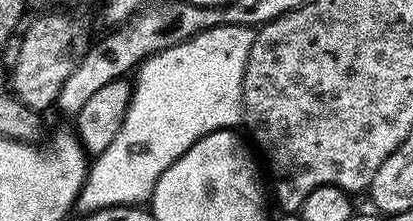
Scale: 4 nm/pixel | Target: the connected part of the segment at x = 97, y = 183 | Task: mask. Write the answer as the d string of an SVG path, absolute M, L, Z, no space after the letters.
M217 26L211 30L200 32L188 40L178 42L172 48L162 50L159 54L153 54L151 58L146 59L141 66L137 67L138 79L133 79L132 82L132 93L128 112L124 116L124 124L120 124L120 132L116 132L116 140L112 140L112 144L108 144L108 148L104 148L104 152L89 163L86 183L82 185L83 192L90 194L92 200L114 200L117 204L145 203L145 198L147 201L153 195L160 176L181 154L188 152L188 148L192 148L192 144L196 144L201 138L217 130L237 127L242 122L242 81L244 80L248 52L254 43L254 35L255 31L249 26Z

